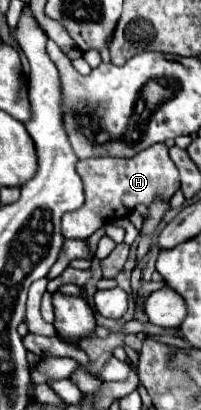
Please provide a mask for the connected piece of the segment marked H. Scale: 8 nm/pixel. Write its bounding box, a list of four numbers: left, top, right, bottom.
[62,143,180,239]

